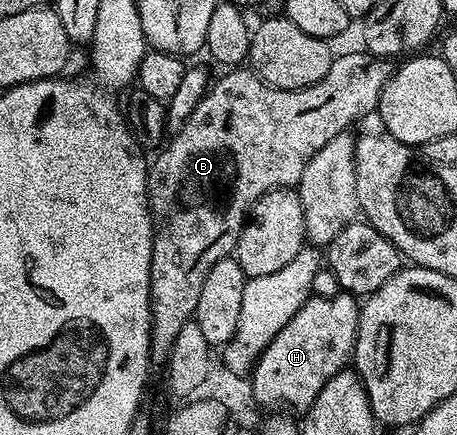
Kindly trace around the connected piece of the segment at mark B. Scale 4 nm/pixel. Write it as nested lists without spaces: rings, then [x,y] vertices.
[[[368,51],[360,52],[345,53],[342,57],[341,54],[334,56],[331,71],[327,71],[327,75],[323,75],[323,79],[319,79],[319,83],[302,89],[276,89],[245,67],[233,67],[222,72],[225,74],[218,81],[216,78],[210,84],[199,107],[195,107],[195,111],[191,111],[189,118],[176,130],[177,134],[174,135],[173,142],[171,142],[171,137],[168,144],[154,156],[158,157],[154,161],[152,158],[151,164],[148,166],[149,214],[153,216],[153,254],[151,255],[151,275],[149,276],[149,311],[151,314],[149,359],[154,366],[164,366],[168,362],[169,352],[175,347],[175,339],[179,339],[179,331],[183,331],[183,327],[187,327],[187,323],[196,318],[199,307],[199,291],[203,291],[203,279],[207,279],[207,271],[211,271],[211,267],[215,267],[215,263],[219,263],[236,250],[237,240],[253,211],[254,203],[273,189],[287,189],[296,186],[300,176],[303,175],[303,169],[321,147],[326,146],[335,135],[348,130],[352,121],[357,121],[360,117],[367,116],[369,112],[372,114],[376,110],[383,87],[389,82],[391,76],[391,65],[388,60],[375,57]]]

